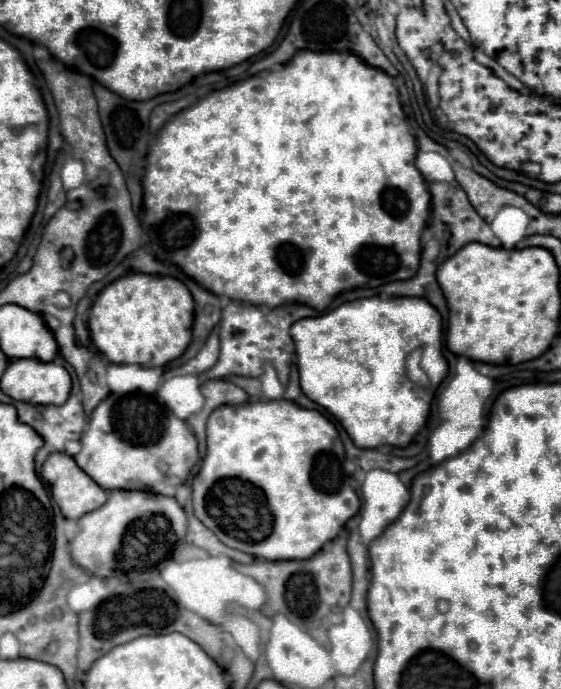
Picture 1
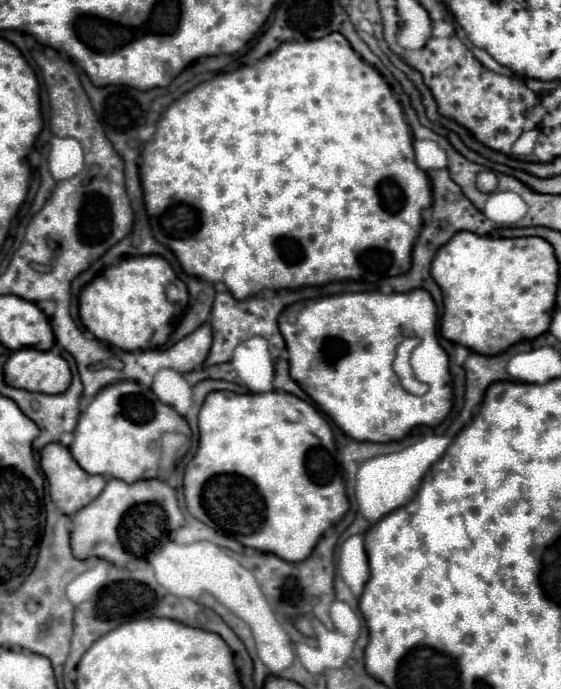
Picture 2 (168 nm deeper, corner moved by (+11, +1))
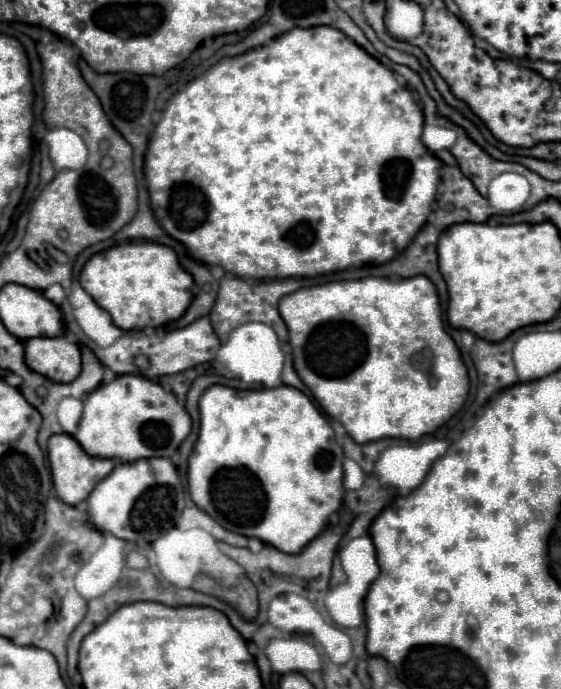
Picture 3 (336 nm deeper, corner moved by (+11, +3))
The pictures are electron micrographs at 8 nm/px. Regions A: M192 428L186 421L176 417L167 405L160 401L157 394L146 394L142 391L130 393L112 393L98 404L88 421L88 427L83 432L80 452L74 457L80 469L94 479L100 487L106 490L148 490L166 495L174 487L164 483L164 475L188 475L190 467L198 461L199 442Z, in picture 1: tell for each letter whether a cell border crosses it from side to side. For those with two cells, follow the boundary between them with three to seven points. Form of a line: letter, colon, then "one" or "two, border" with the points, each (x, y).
A: one

